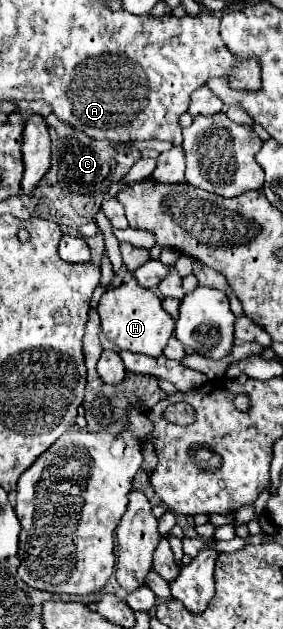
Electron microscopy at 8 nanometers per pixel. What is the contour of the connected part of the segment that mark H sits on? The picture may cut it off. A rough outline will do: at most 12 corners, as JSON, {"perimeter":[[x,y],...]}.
{"perimeter":[[135,278],[97,306],[119,348],[161,356],[175,320]]}

